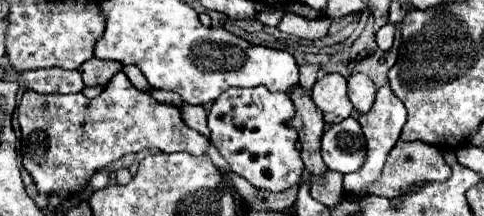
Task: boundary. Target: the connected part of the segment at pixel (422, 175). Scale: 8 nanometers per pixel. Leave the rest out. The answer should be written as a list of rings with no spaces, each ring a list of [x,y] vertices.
[[[398,140],[396,146],[388,154],[388,160],[386,160],[386,166],[382,170],[382,176],[376,180],[376,184],[372,184],[366,190],[366,194],[394,198],[394,196],[406,192],[408,186],[412,186],[416,182],[422,182],[422,180],[424,182],[444,182],[444,180],[450,178],[450,174],[452,174],[452,170],[446,164],[440,148],[436,148],[432,144],[426,144],[426,142],[404,142],[404,140]]]

